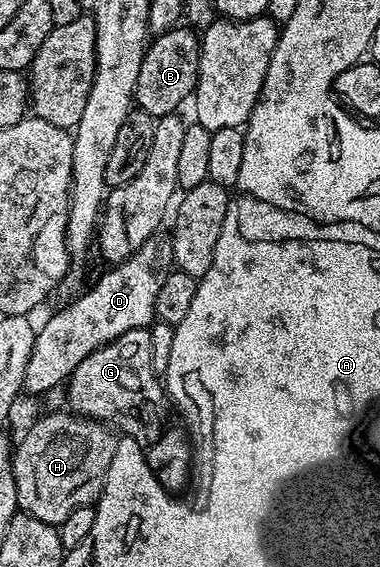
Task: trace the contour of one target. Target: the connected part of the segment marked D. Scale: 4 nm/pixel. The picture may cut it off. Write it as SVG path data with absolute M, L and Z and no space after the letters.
M158 234L143 242L139 250L122 264L114 264L97 280L97 285L88 292L82 291L76 298L70 299L66 308L61 308L45 325L36 329L34 349L27 362L24 391L29 394L42 394L51 387L59 387L68 381L69 376L95 350L104 344L110 344L115 338L127 334L127 330L149 328L157 315L157 299L163 282L169 276L173 263L173 241L168 235Z

